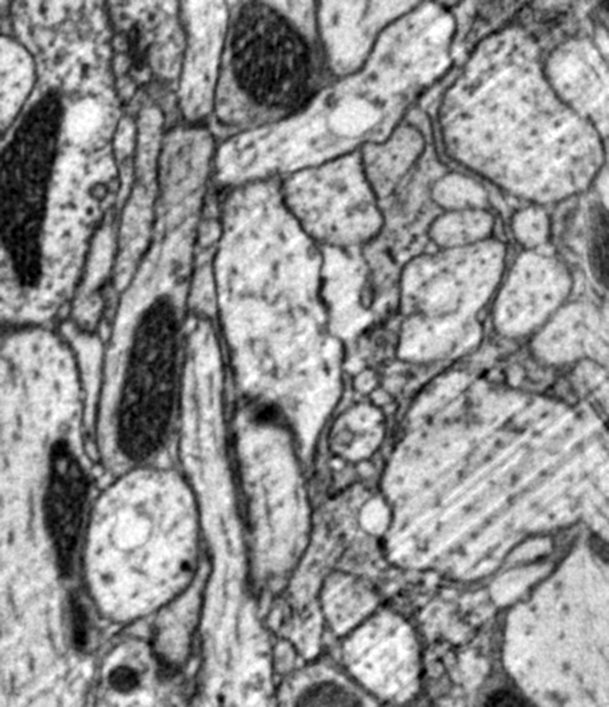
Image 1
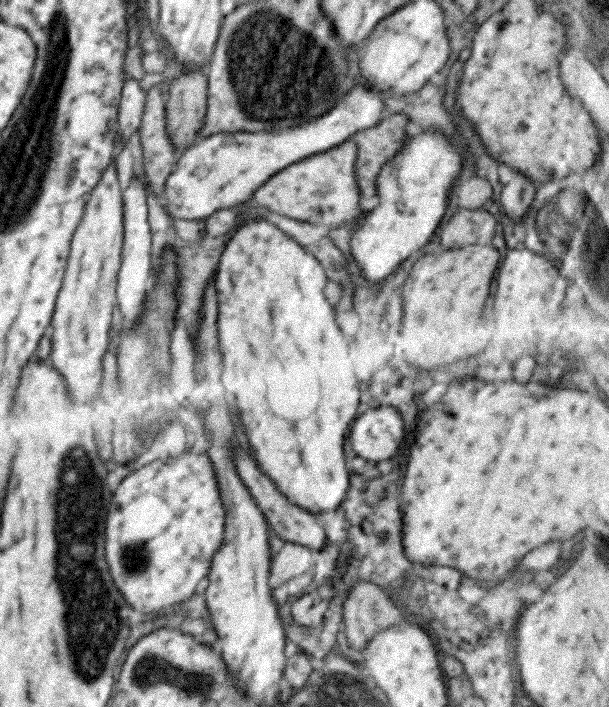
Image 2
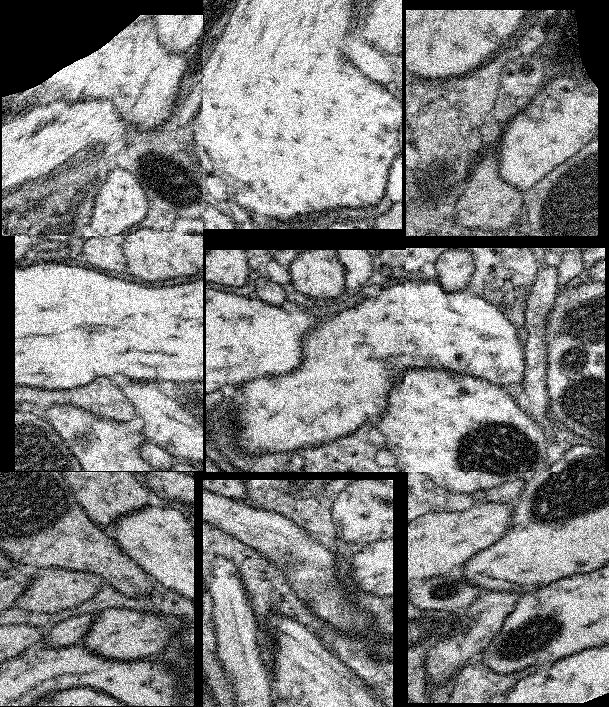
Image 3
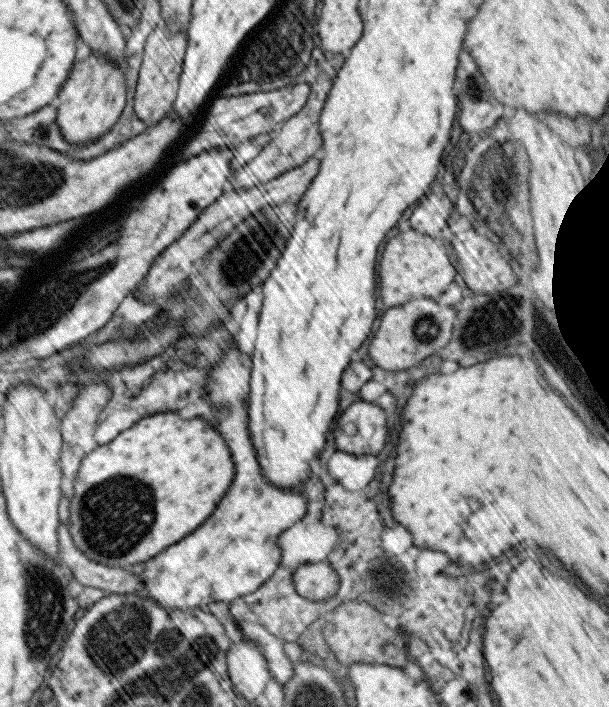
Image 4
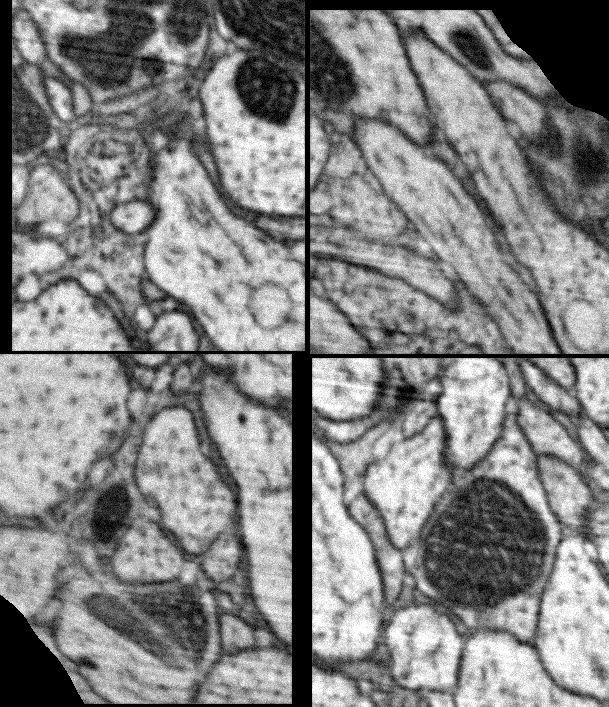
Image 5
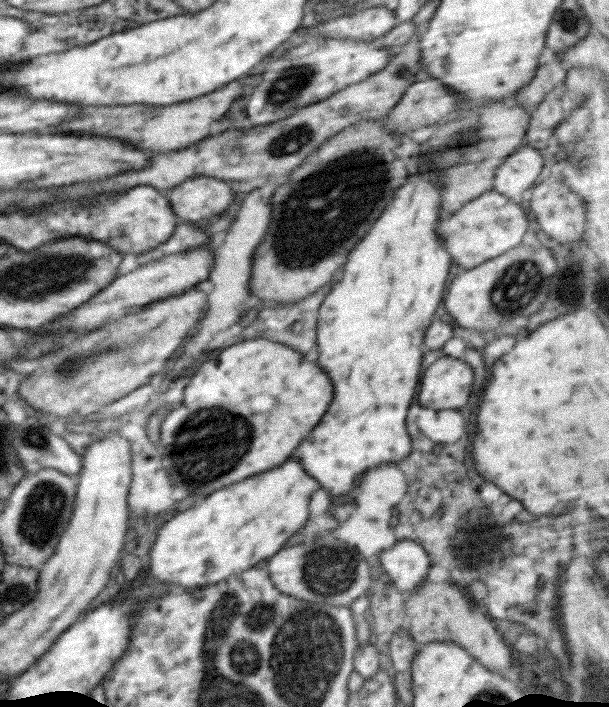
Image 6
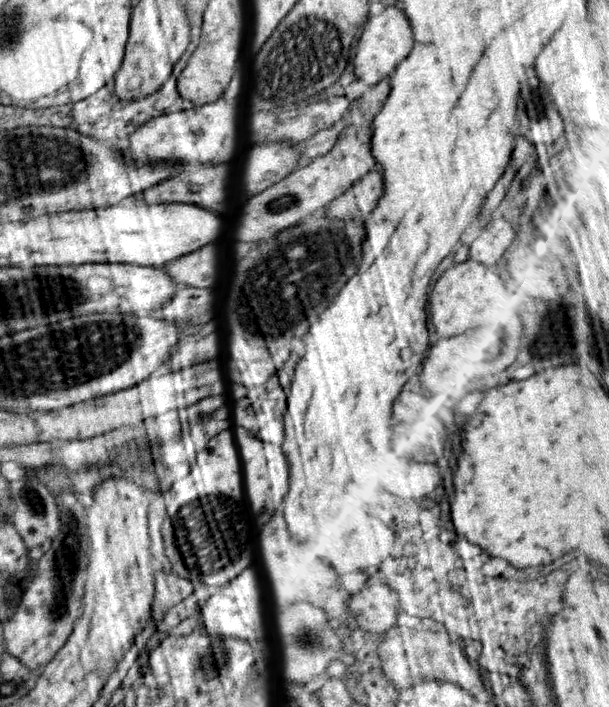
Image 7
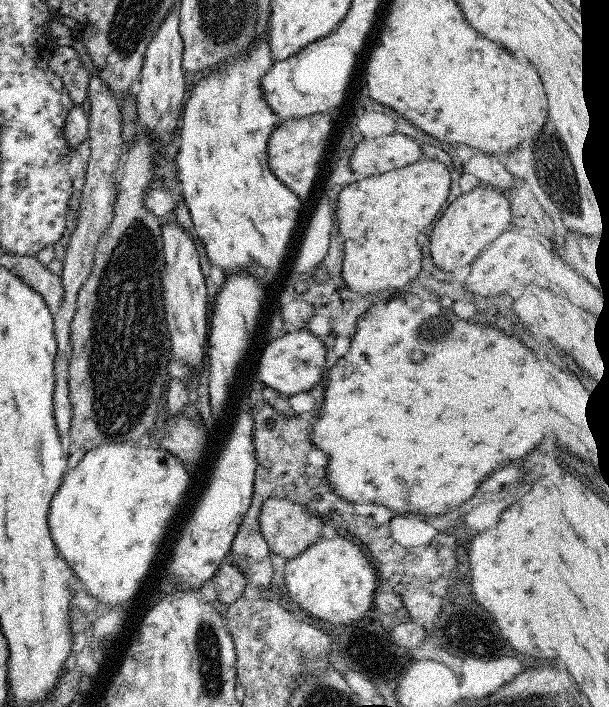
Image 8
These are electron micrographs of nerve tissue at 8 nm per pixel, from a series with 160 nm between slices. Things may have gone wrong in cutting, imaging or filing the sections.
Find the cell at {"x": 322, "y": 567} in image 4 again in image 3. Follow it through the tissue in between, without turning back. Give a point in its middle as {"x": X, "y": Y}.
{"x": 455, "y": 268}

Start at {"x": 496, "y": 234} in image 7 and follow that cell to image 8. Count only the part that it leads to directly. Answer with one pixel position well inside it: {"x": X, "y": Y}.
{"x": 374, "y": 156}

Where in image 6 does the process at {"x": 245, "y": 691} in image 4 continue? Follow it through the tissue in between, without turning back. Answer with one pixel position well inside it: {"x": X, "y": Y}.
{"x": 330, "y": 573}

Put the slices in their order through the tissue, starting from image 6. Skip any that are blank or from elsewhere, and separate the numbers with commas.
6, 7, 4, 3, 5, 2, 1, 8

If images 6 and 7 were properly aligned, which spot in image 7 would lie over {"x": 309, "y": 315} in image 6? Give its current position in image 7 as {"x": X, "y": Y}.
{"x": 283, "y": 393}

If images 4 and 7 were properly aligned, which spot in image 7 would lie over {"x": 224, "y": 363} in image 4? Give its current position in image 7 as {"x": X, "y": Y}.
{"x": 263, "y": 389}

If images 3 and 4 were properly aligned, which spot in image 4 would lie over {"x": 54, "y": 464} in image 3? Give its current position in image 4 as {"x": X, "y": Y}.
{"x": 248, "y": 86}

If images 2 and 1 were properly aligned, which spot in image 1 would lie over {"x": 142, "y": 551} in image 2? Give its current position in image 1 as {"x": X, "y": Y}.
{"x": 135, "y": 552}

